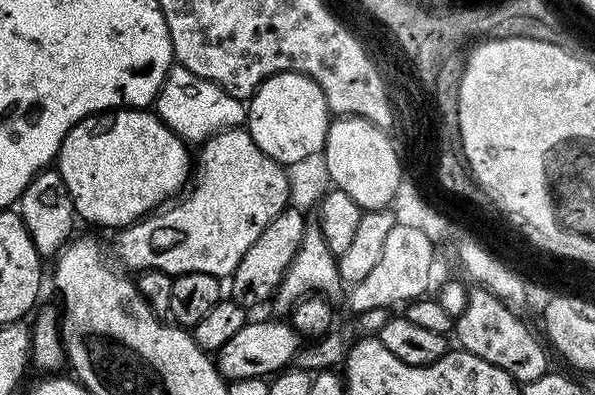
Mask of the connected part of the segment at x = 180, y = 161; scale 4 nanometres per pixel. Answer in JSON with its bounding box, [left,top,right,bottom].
[55,108,191,231]

